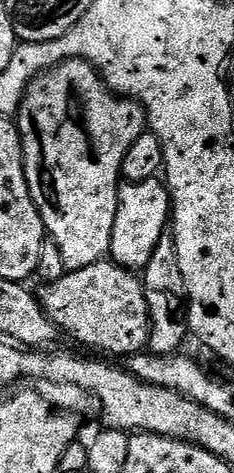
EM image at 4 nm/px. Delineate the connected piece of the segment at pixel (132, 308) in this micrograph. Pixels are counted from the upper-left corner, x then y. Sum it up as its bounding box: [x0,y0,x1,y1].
[38,258,152,358]

